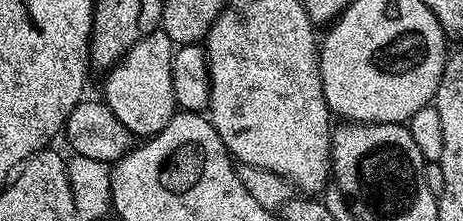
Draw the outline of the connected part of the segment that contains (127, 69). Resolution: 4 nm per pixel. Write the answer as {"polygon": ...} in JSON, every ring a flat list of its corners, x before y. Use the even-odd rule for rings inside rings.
{"polygon":[[160,27,144,35,122,58,105,74,107,107,124,123,128,132,135,138,155,137,164,131,166,124,174,118,176,106,172,95,172,55,175,43]]}

